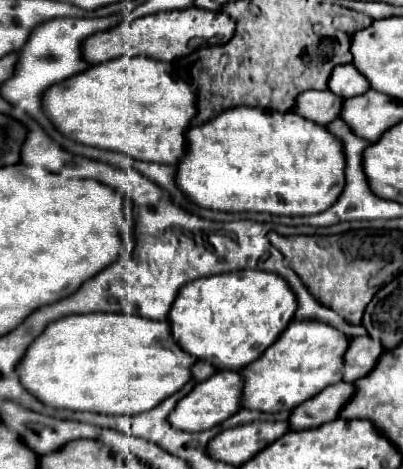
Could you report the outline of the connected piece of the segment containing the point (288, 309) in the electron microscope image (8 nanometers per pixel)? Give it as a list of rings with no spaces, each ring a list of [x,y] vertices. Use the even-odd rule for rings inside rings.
[[[244,269],[184,285],[170,309],[168,321],[174,339],[186,353],[210,361],[216,369],[242,369],[256,361],[290,325],[296,303],[294,291],[280,275]]]

